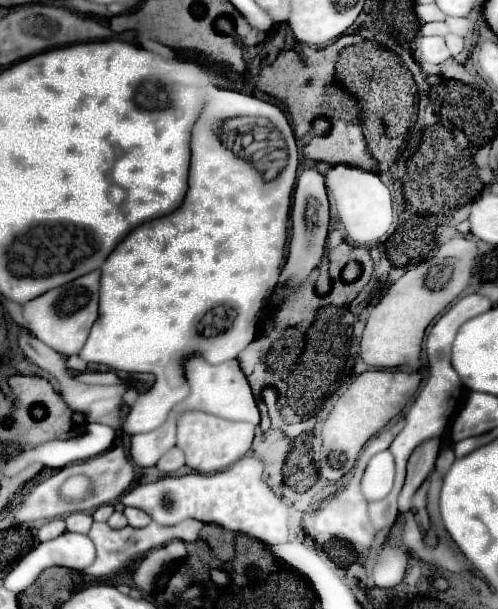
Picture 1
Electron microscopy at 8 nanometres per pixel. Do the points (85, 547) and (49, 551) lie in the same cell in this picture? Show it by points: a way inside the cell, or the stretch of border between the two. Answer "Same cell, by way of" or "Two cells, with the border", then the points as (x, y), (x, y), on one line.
Same cell, by way of (67, 547)

